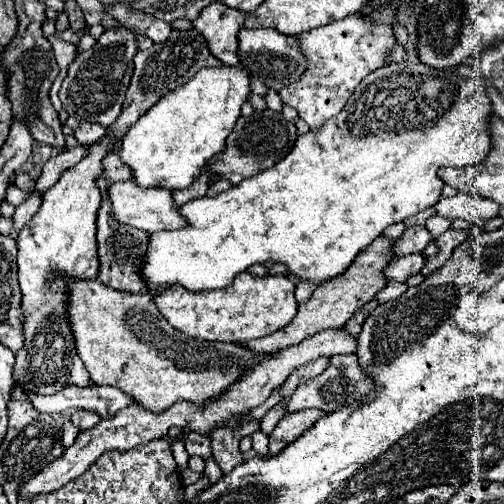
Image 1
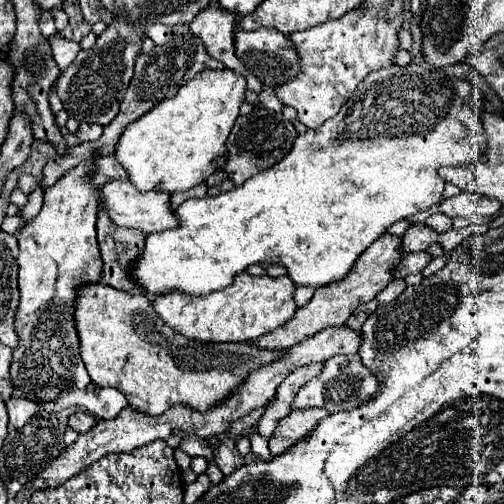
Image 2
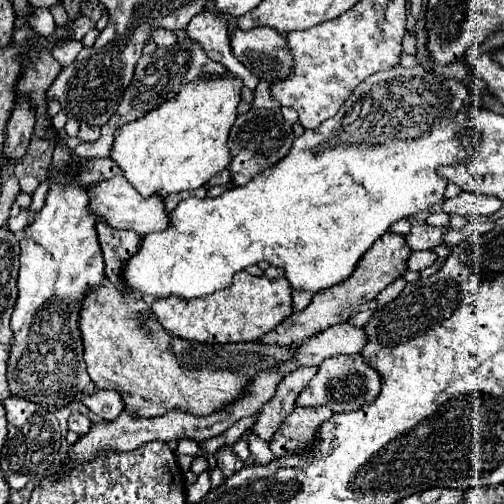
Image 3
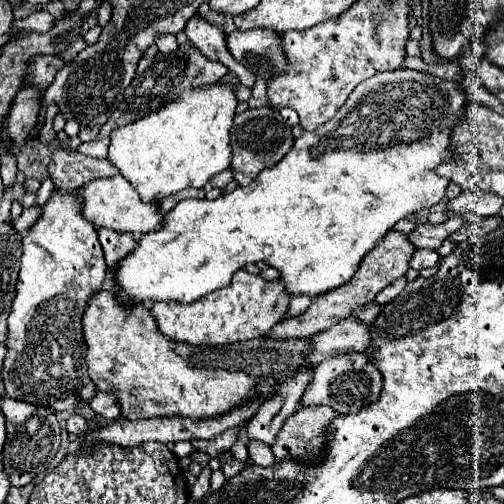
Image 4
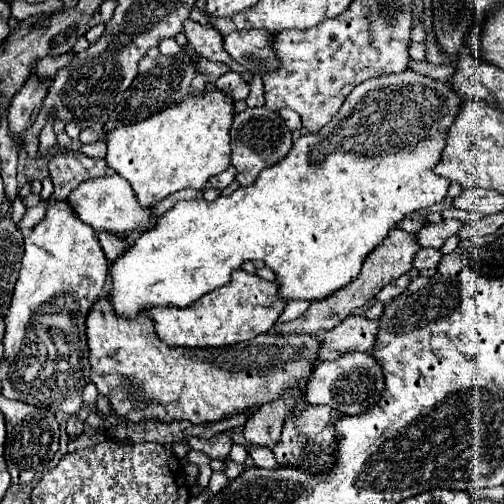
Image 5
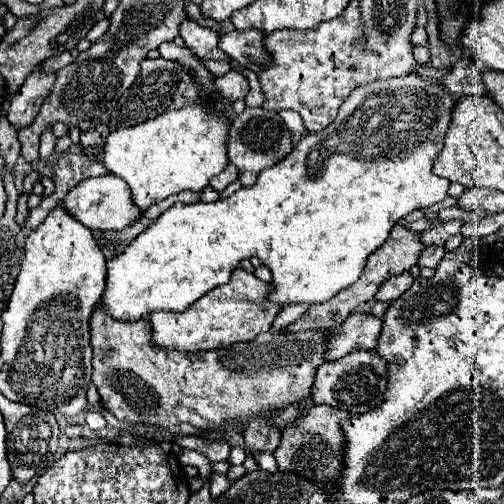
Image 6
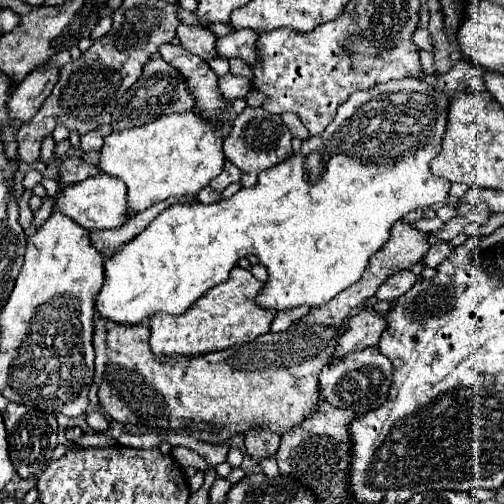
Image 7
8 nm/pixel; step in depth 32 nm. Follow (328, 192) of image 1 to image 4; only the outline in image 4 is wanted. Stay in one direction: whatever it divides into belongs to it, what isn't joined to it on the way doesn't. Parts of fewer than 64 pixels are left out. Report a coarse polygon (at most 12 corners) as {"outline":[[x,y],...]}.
{"outline":[[364,80],[248,186],[182,200],[116,268],[190,304],[246,264],[346,284],[444,198],[470,104]]}

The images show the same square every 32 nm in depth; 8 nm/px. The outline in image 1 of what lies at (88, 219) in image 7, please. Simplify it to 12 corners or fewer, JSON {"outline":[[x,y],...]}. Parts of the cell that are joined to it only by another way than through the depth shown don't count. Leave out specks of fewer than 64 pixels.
{"outline":[[134,180],[108,188],[120,224],[146,232],[178,230],[188,220],[172,190]]}

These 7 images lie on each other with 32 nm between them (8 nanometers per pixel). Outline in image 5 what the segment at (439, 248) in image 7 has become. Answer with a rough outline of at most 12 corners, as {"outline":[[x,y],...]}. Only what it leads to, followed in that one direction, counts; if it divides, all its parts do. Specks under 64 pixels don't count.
{"outline":[[420,248],[412,266],[416,270],[436,268],[440,250]]}

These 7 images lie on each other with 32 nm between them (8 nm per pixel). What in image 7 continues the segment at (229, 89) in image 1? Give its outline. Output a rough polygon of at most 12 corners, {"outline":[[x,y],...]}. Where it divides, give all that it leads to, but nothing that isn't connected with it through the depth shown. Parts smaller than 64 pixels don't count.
{"outline":[[196,112],[112,132],[100,168],[140,212],[224,168],[224,128]]}

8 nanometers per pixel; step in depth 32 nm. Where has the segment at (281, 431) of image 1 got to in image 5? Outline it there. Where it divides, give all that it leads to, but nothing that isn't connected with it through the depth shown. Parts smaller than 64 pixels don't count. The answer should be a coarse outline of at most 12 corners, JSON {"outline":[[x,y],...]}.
{"outline":[[304,406],[272,448],[278,464],[320,472],[332,464],[328,406]]}

